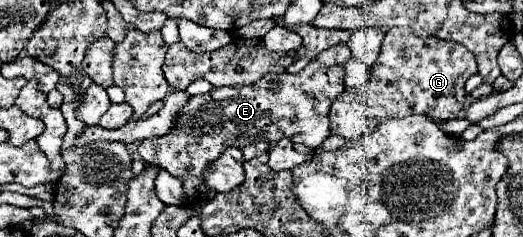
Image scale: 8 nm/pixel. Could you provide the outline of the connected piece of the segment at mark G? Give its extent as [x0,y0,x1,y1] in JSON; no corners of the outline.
[330,27,476,139]

